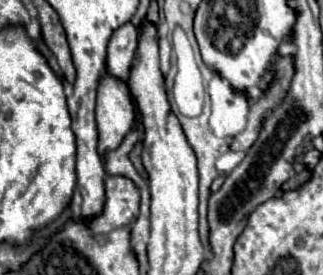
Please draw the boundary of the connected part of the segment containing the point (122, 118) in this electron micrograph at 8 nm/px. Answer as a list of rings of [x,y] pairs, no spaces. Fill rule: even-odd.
[[[110,76],[100,80],[96,124],[98,152],[106,160],[106,152],[116,150],[134,124],[134,104],[130,100],[130,90],[124,82]]]

